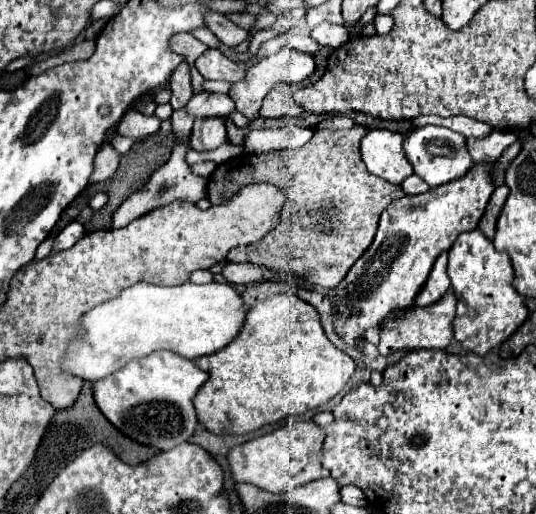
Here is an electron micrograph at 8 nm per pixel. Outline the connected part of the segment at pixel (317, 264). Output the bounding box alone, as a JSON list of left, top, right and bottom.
[208,125,404,289]

